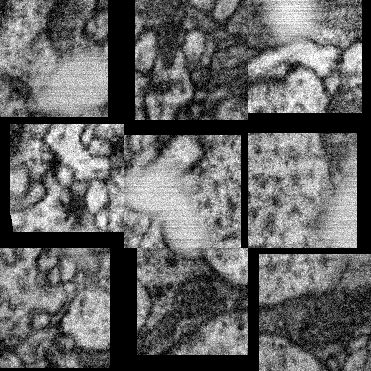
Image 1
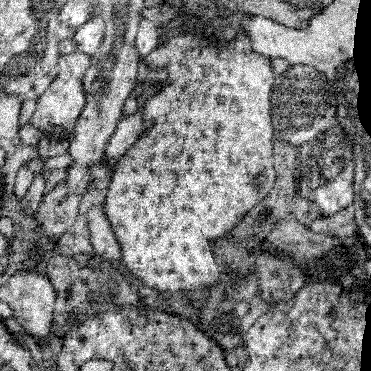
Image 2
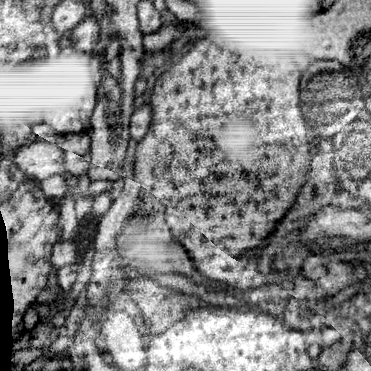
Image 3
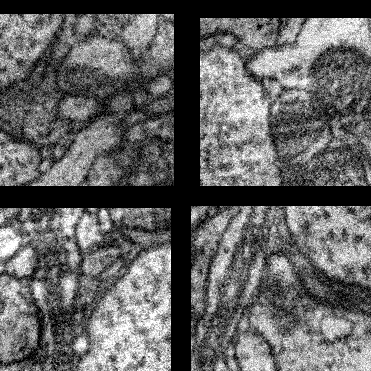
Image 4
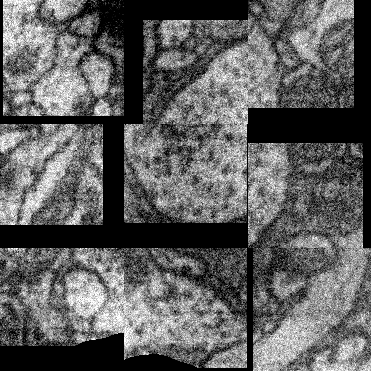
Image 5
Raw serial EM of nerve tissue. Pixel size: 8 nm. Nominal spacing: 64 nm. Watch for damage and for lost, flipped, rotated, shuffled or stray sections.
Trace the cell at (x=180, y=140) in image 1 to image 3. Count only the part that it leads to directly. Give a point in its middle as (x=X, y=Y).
(x=143, y=117)

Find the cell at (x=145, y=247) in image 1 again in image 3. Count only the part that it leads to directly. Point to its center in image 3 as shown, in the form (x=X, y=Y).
(x=178, y=258)

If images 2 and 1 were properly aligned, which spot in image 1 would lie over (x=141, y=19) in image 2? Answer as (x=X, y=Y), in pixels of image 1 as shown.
(x=187, y=31)

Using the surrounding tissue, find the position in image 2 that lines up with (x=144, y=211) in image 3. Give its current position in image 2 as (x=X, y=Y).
(x=82, y=194)

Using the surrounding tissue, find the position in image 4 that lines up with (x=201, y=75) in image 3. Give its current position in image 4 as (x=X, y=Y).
(x=145, y=295)

